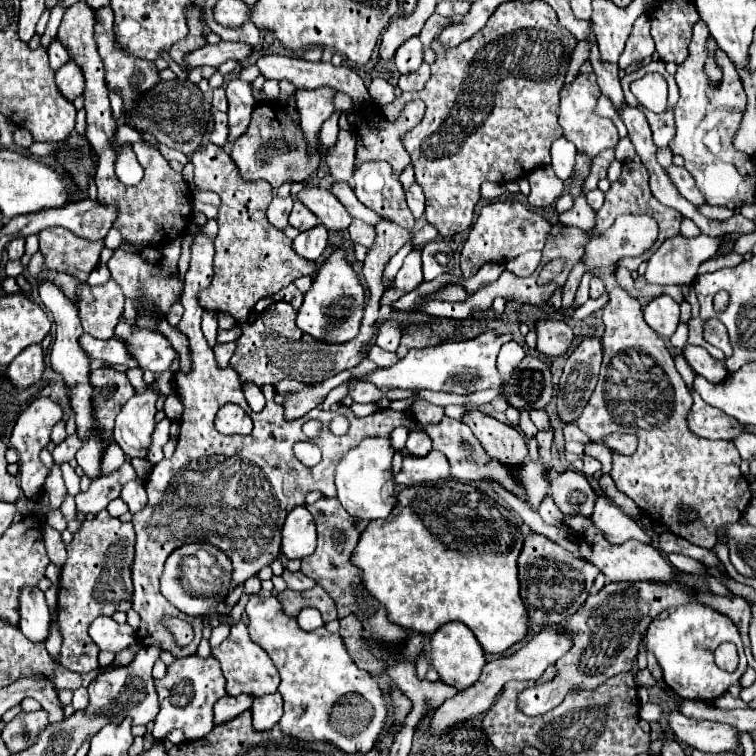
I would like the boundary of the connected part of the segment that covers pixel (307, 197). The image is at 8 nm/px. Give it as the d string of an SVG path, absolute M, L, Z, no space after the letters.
M304 187L298 195L298 201L304 203L318 219L320 223L330 231L344 231L352 223L350 213L344 209L344 205L326 189L318 187Z

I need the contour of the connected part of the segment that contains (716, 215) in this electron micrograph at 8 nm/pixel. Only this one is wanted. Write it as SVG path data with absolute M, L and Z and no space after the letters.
M702 205L698 207L698 211L710 219L728 219L730 215L734 215L734 209L728 209L728 207L712 207L712 205Z

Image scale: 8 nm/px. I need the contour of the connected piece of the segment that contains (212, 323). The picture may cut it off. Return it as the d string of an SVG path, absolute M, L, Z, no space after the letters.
M204 311L202 331L204 331L204 337L208 339L208 345L214 347L214 345L216 345L216 331L218 331L218 321L216 321L216 315L214 315L214 313Z

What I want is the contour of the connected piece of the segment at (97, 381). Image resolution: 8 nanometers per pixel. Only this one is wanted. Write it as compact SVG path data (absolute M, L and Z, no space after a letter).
M110 367L92 371L92 385L94 385L94 413L96 421L102 429L106 445L112 441L114 419L122 405L136 393L130 385L126 373L118 373Z

